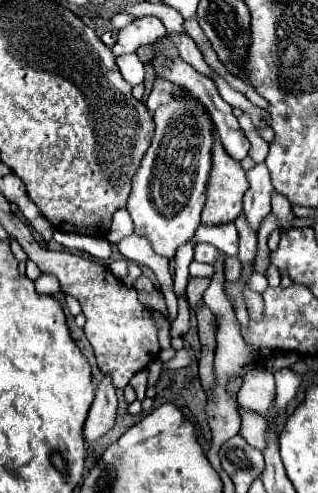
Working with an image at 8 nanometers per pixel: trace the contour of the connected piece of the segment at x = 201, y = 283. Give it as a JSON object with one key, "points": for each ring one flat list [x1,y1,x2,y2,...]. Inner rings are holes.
{"points":[[191,278,186,288,186,296,188,297,190,309,196,311,202,302,205,290,210,285,211,278]]}

